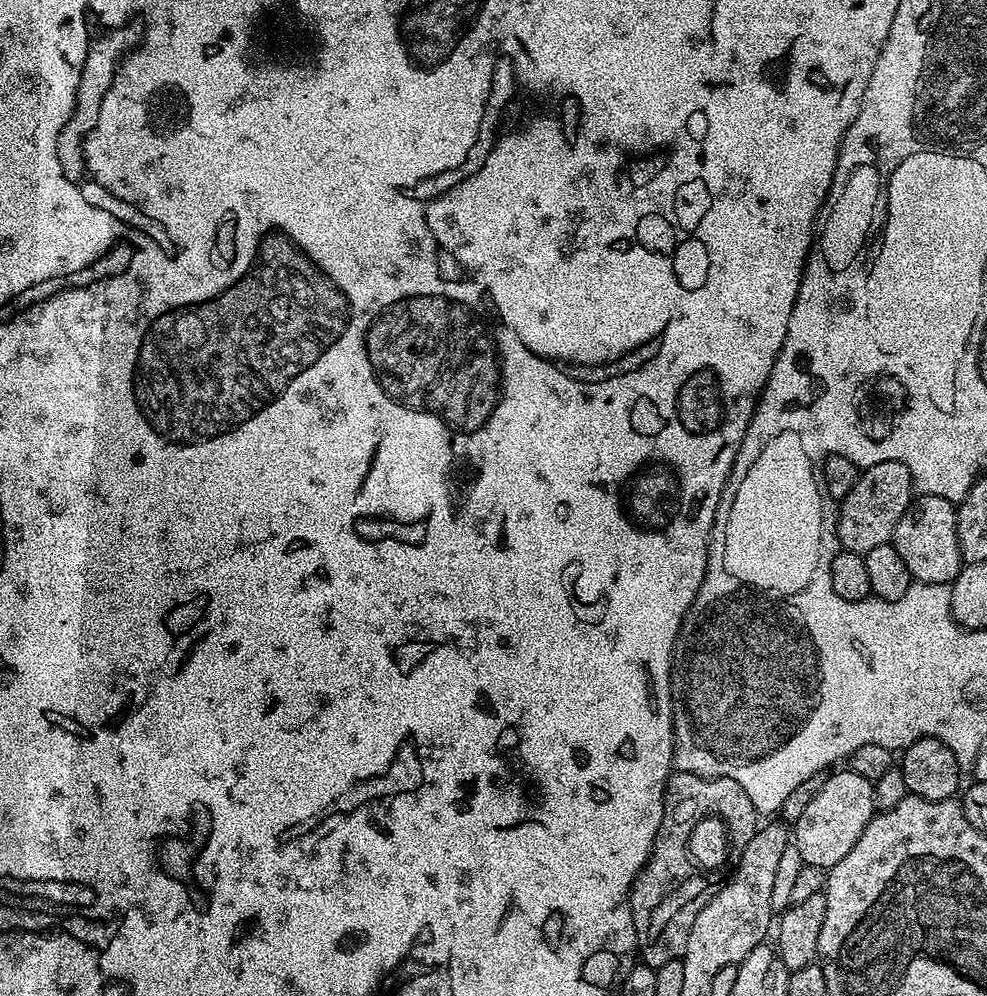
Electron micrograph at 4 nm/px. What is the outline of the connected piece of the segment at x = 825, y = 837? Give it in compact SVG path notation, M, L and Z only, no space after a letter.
M847 770L835 772L825 779L822 790L810 798L810 806L802 810L802 818L798 818L794 825L798 854L802 854L805 864L823 870L833 868L846 858L846 854L850 854L850 850L854 850L854 842L862 838L862 830L866 830L877 811L876 800L872 796L873 781Z

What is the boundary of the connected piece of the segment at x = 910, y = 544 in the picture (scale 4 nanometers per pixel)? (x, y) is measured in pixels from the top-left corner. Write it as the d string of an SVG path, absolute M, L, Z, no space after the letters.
M917 495L912 505L898 518L898 526L894 526L891 544L898 550L902 562L906 562L906 570L910 570L913 581L921 584L947 584L951 585L956 575L960 573L962 561L960 547L958 546L958 522L956 521L957 505L946 498Z

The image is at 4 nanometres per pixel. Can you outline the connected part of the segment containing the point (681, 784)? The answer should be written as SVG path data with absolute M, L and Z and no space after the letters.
M673 771L664 791L662 826L644 869L632 883L630 897L638 956L643 963L654 969L683 957L686 938L690 938L690 926L694 926L698 910L702 910L702 906L710 902L712 893L718 887L717 881L704 877L707 875L693 863L688 850L692 827L707 821L709 817L724 821L731 851L736 854L746 850L746 842L754 838L758 827L758 813L754 802L750 802L750 794L746 794L746 790L742 790L742 786L734 782L734 778Z

